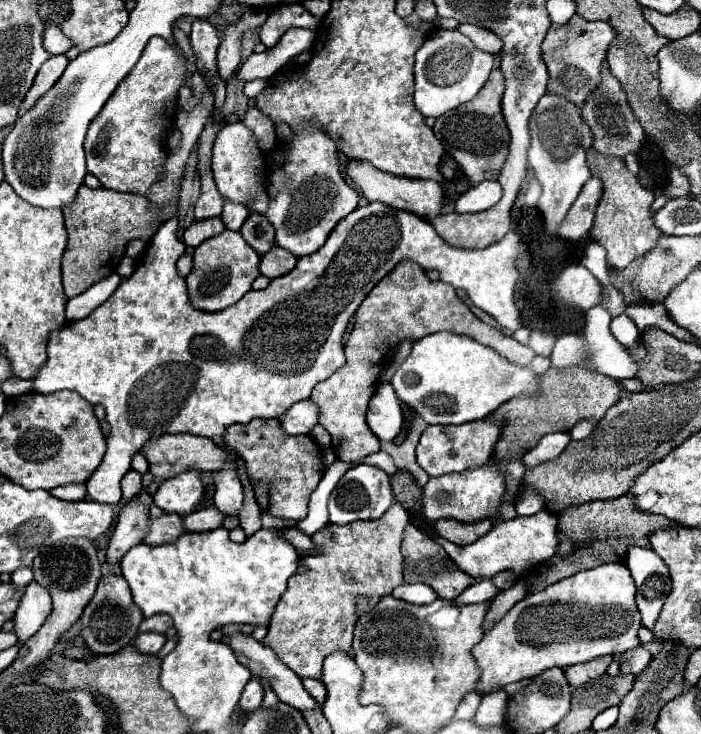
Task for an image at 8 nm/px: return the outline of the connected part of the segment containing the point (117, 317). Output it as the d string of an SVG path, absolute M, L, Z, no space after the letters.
M369 203L369 205L363 205L363 207L357 207L353 213L349 213L349 217L341 219L337 223L337 227L333 229L333 233L329 235L329 239L325 241L325 245L315 251L313 255L307 255L303 259L297 261L295 269L283 277L277 277L269 283L267 289L263 291L249 291L245 293L245 297L223 309L223 311L217 311L217 313L207 313L207 311L197 311L191 307L191 299L189 299L189 293L187 293L187 283L185 283L185 277L181 277L177 273L177 259L185 253L185 243L177 239L177 219L169 219L165 221L159 231L155 233L155 237L149 241L147 245L147 251L143 253L135 273L131 275L131 279L125 279L117 291L105 301L101 303L89 317L85 319L79 319L79 321L71 321L67 323L63 329L51 333L49 337L49 345L47 345L47 361L43 365L43 369L37 371L37 375L33 377L33 389L37 393L55 393L55 391L61 391L61 389L69 389L69 391L77 391L83 399L87 399L91 405L103 405L107 409L107 421L111 425L111 431L107 435L107 453L101 461L101 465L95 469L95 473L89 477L87 481L87 493L93 501L99 501L99 503L119 503L121 501L121 479L123 475L131 469L131 459L133 455L137 453L137 449L141 449L149 439L155 439L159 435L165 435L165 433L191 433L191 435L203 435L203 437L209 437L213 439L217 445L225 445L223 443L223 435L225 435L225 429L233 423L249 423L251 419L255 417L261 417L261 419L273 419L273 417L279 417L279 413L285 413L285 409L289 409L293 403L297 401L303 401L303 399L309 399L311 397L311 391L313 387L323 381L323 379L329 379L341 365L343 365L343 335L345 335L345 329L347 329L347 323L351 319L351 315L357 311L357 307L363 303L363 299L369 295L369 291L387 275L395 269L395 265L403 259L409 259L413 263L417 263L419 267L423 267L425 271L439 271L439 277L441 281L453 285L455 289L465 289L467 295L471 297L471 301L477 305L477 307L487 307L487 313L493 315L497 319L497 323L501 325L509 325L509 327L521 327L521 313L517 309L514 299L515 293L515 283L517 283L517 267L515 267L515 259L517 255L511 251L511 237L503 237L499 243L493 243L491 247L487 249L457 249L457 247L451 247L449 243L445 243L439 233L433 229L433 225L429 221L423 221L421 217L417 217L415 213L409 213L409 211L399 211L399 209L393 209L393 207L387 207L385 203Z

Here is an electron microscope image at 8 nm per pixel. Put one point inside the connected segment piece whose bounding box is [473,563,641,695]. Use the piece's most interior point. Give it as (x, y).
(547, 629)

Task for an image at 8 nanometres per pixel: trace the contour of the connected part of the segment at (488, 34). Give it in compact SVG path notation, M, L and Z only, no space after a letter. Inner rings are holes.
M463 23L463 25L459 25L459 31L463 35L467 35L475 43L475 47L479 47L487 53L499 53L503 47L503 41L499 39L499 35L495 35L489 29L483 29L483 27L477 27L471 23Z

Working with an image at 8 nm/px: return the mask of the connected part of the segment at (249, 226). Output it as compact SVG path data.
M251 213L247 217L247 221L241 227L241 235L259 255L275 247L275 229L269 223L269 219L261 213Z

